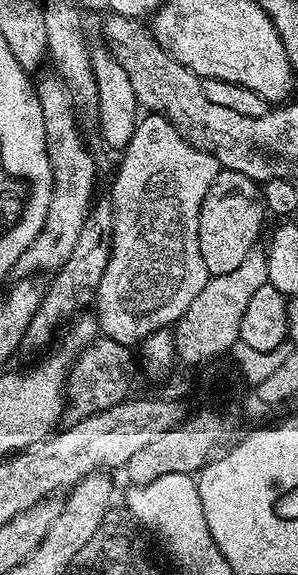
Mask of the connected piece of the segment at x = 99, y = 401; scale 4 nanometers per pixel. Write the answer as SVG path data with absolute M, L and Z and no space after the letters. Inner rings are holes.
M102 335L75 356L72 365L69 366L65 386L65 406L61 417L65 426L109 410L129 396L134 369L131 353L133 352L127 346Z

